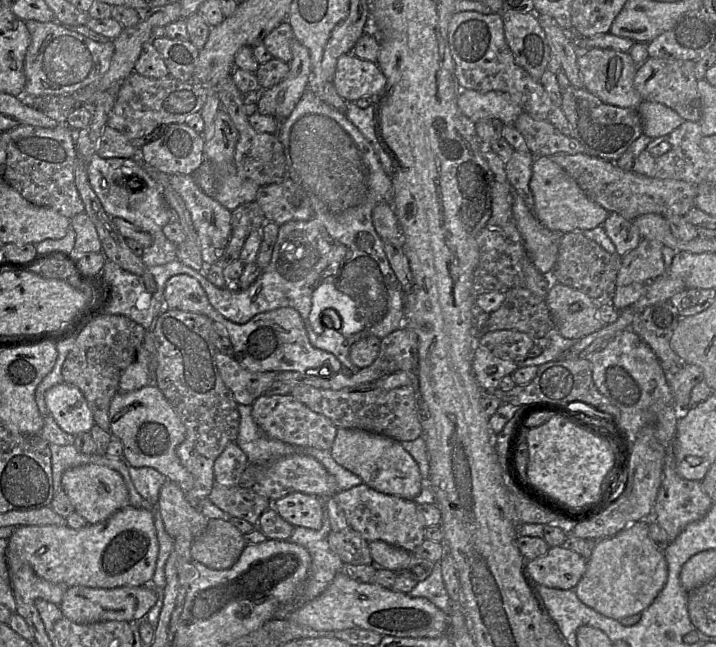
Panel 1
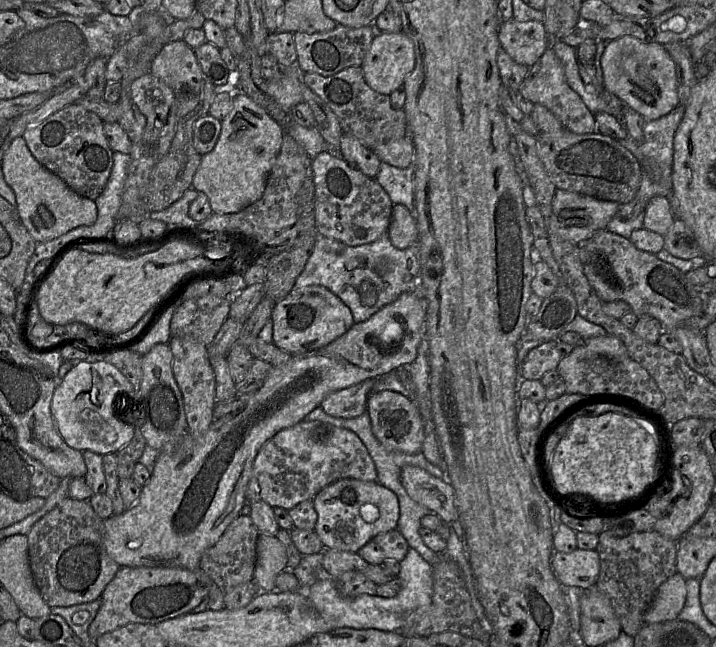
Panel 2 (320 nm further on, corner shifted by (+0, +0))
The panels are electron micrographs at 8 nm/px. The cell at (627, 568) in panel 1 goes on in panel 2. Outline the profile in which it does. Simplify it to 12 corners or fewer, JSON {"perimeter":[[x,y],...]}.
{"perimeter":[[676,573],[657,589],[644,624],[678,619],[687,597]]}

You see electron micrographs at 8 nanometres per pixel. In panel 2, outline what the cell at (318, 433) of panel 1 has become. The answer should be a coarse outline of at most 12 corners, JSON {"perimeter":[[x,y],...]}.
{"perimeter":[[375,379],[333,392],[320,406],[335,418],[366,412]]}

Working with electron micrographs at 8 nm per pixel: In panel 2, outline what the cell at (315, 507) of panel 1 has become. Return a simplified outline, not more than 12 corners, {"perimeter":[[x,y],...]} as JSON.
{"perimeter":[[342,479],[312,501],[325,549],[355,553],[398,526],[397,495]]}

